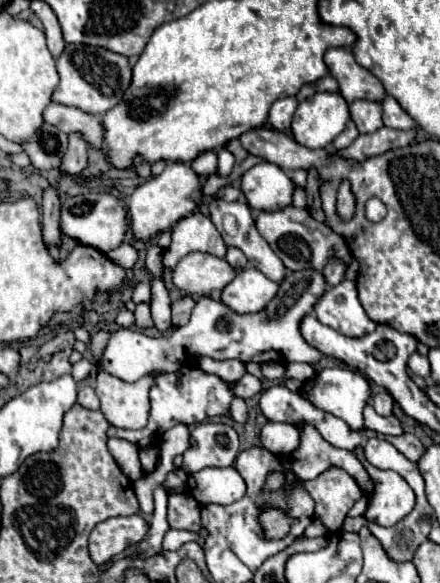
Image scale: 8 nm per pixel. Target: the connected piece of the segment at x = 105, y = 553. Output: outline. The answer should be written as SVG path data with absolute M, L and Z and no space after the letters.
M141 515L101 521L89 535L89 555L97 565L105 565L127 547L137 544L147 531L148 523Z

